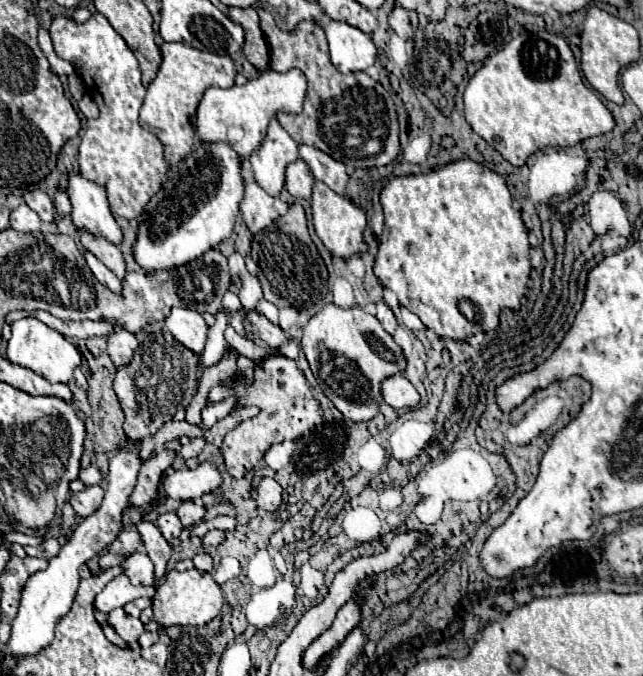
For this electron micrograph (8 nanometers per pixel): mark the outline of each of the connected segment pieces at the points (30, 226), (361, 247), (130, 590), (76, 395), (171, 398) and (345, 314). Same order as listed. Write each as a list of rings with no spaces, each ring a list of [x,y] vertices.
[[[21,203],[17,209],[11,211],[9,223],[11,223],[11,227],[15,231],[23,231],[23,233],[37,233],[37,231],[41,231],[41,219],[25,203]]]
[[[317,181],[315,187],[313,187],[311,207],[313,207],[313,225],[315,225],[315,231],[317,231],[319,239],[325,243],[325,247],[335,257],[349,259],[349,257],[361,255],[361,253],[365,253],[369,249],[367,243],[365,243],[365,239],[363,239],[363,231],[367,227],[365,213],[355,203],[351,203],[347,197],[337,195],[325,183]]]
[[[119,575],[115,577],[113,581],[109,581],[105,585],[105,589],[97,595],[95,599],[95,607],[101,611],[101,613],[109,613],[117,607],[123,607],[125,603],[131,603],[143,595],[151,597],[155,589],[151,587],[135,587],[129,583],[129,577],[127,575]]]
[[[74,379],[69,381],[68,385],[73,393],[73,398],[76,399],[73,400],[75,407],[78,407],[77,409],[82,412],[86,417],[91,416],[92,409],[88,402],[87,391],[78,388],[75,384]]]
[[[157,331],[151,337],[147,337],[141,347],[137,349],[137,353],[133,355],[133,361],[127,367],[121,367],[115,375],[115,393],[119,397],[119,403],[125,411],[125,423],[123,423],[123,431],[127,435],[129,441],[141,441],[147,435],[157,433],[157,429],[165,423],[171,421],[173,415],[179,409],[185,409],[197,389],[197,375],[199,375],[199,357],[193,355],[189,349],[185,349],[181,343],[177,343],[173,339],[173,335],[169,331]]]
[[[323,307],[303,327],[301,347],[327,399],[351,421],[371,421],[379,413],[381,383],[405,371],[405,355],[375,315],[361,307]]]

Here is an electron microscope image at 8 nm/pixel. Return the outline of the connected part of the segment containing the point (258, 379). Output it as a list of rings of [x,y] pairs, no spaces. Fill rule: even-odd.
[[[283,355],[269,357],[265,361],[255,363],[255,379],[253,383],[235,379],[231,383],[221,383],[211,389],[209,401],[223,401],[229,395],[239,395],[237,407],[245,405],[257,405],[261,411],[257,417],[247,419],[233,431],[229,431],[223,439],[223,457],[227,473],[233,477],[243,477],[249,469],[253,469],[267,449],[273,443],[281,443],[285,439],[299,439],[305,431],[313,429],[321,421],[321,405],[313,399],[311,387],[307,385],[307,379],[303,371],[297,367],[293,359],[287,359]]]

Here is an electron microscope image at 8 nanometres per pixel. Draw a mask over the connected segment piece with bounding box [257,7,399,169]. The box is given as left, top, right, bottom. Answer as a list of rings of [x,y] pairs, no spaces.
[[[259,7],[257,13],[271,53],[269,67],[275,71],[297,67],[307,75],[309,83],[303,111],[299,115],[279,113],[277,121],[281,127],[299,145],[317,147],[349,169],[371,169],[393,163],[399,155],[399,123],[391,95],[367,73],[339,73],[329,59],[329,45],[317,23],[305,21],[299,23],[295,31],[283,33],[269,11]]]

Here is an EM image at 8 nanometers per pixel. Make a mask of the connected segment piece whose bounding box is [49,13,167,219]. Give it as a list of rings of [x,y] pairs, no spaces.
[[[101,13],[91,15],[83,25],[67,17],[55,17],[49,33],[57,57],[71,61],[81,75],[85,89],[97,89],[101,95],[99,117],[87,121],[87,129],[79,145],[79,173],[105,187],[115,215],[135,219],[167,177],[161,141],[143,129],[138,121],[146,88],[143,87],[137,59],[123,37]]]

